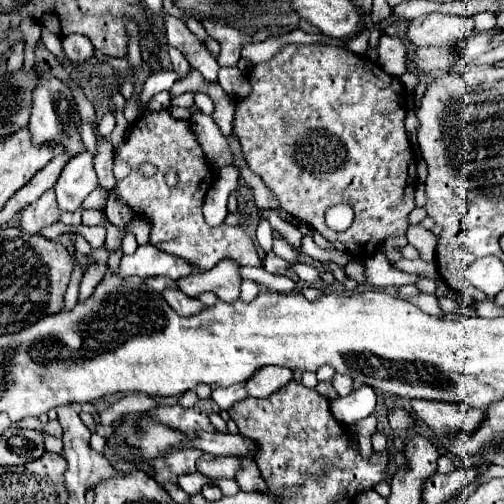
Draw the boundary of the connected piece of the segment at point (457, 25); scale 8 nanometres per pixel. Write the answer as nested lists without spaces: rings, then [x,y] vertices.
[[[428,13],[414,19],[408,27],[406,39],[418,47],[424,45],[446,45],[470,35],[474,29],[472,17]]]

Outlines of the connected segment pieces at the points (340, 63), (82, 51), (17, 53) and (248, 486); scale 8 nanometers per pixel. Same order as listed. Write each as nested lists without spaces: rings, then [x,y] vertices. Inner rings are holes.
[[[314,43],[314,45],[284,45],[270,61],[260,63],[250,67],[248,71],[248,81],[252,85],[252,91],[246,99],[238,99],[236,101],[236,113],[234,113],[234,121],[232,121],[232,133],[238,135],[240,143],[242,143],[242,151],[244,157],[248,161],[248,167],[266,183],[266,187],[274,193],[274,197],[280,203],[280,209],[284,209],[286,213],[290,213],[294,219],[310,225],[314,231],[318,231],[320,235],[324,235],[330,243],[340,241],[346,245],[346,251],[358,259],[368,259],[376,253],[376,249],[380,247],[380,241],[394,237],[394,235],[402,235],[408,229],[408,215],[410,211],[416,207],[414,203],[414,191],[418,185],[418,177],[416,177],[416,159],[408,141],[408,133],[404,129],[404,117],[406,117],[406,107],[404,107],[404,95],[406,89],[402,85],[402,81],[394,75],[388,75],[382,65],[378,65],[376,61],[368,59],[366,55],[354,55],[348,49],[342,47],[330,47],[330,45],[322,45],[322,43]],[[346,203],[354,209],[354,223],[344,231],[332,231],[326,221],[326,209]]]
[[[84,35],[62,37],[62,47],[64,47],[64,53],[72,67],[82,65],[84,61],[88,61],[94,55],[94,47],[88,41],[88,37],[84,37]]]
[[[16,43],[16,47],[12,47],[12,55],[10,55],[8,65],[6,65],[6,71],[8,71],[8,73],[12,73],[12,71],[16,71],[16,69],[22,67],[22,61],[24,61],[22,51],[24,51],[24,47],[22,47],[20,43]]]
[[[242,457],[242,467],[240,473],[236,475],[236,481],[242,491],[264,491],[268,487],[256,467],[256,461],[250,457]]]

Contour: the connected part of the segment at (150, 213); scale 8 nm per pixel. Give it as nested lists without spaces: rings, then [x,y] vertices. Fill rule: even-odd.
[[[166,109],[142,115],[132,127],[128,139],[114,151],[114,159],[120,159],[132,167],[128,177],[116,181],[114,191],[132,209],[132,213],[142,215],[150,221],[150,243],[154,247],[176,257],[186,257],[186,261],[192,261],[192,265],[198,265],[202,271],[210,269],[224,257],[232,257],[234,261],[240,261],[240,265],[260,265],[256,247],[242,227],[230,227],[224,223],[218,227],[208,227],[204,223],[202,203],[208,187],[212,185],[212,173],[188,121],[174,119]],[[142,161],[154,163],[158,169],[156,175],[146,181],[142,181],[142,177],[136,173],[136,165],[140,165]],[[168,169],[174,169],[178,173],[176,187],[168,187],[164,181],[164,173]]]

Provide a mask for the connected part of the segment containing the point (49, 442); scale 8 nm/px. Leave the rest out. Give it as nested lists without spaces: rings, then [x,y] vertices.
[[[42,431],[42,435],[44,435],[44,447],[46,447],[46,451],[62,453],[62,449],[64,449],[64,445],[62,445],[62,439],[58,439],[58,437],[54,437],[54,435],[46,433],[46,431]]]

